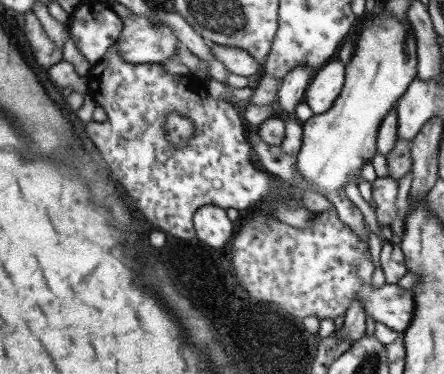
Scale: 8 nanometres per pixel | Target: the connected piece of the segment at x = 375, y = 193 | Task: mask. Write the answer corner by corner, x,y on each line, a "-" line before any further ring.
376,177
371,183
371,197
375,203
375,216
379,226
389,228
391,221
397,215
395,208
395,194
397,192
397,179

